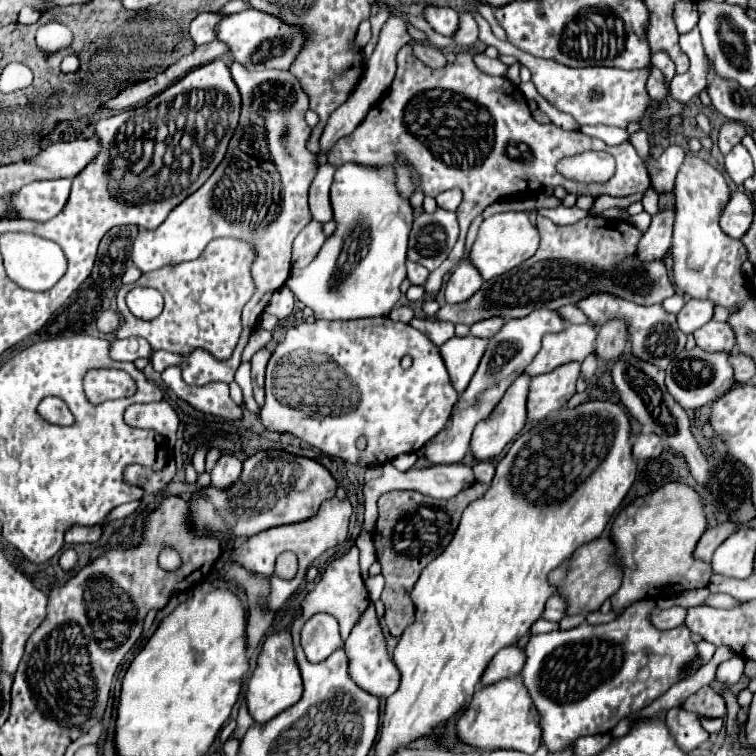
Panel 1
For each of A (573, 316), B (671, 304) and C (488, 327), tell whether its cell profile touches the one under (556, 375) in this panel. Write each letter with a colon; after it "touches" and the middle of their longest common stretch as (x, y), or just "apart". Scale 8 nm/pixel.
A: apart
B: apart
C: apart

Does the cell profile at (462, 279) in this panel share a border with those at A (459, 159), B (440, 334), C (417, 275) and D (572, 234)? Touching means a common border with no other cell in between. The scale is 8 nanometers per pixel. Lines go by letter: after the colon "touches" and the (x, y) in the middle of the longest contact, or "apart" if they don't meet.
A: touches (457, 263)
B: apart
C: apart
D: touches (468, 298)

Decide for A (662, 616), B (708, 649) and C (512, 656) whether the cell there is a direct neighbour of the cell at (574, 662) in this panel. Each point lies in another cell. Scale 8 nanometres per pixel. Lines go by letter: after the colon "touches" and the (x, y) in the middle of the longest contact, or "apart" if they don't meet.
A: touches (657, 627)
B: touches (695, 651)
C: touches (525, 657)

